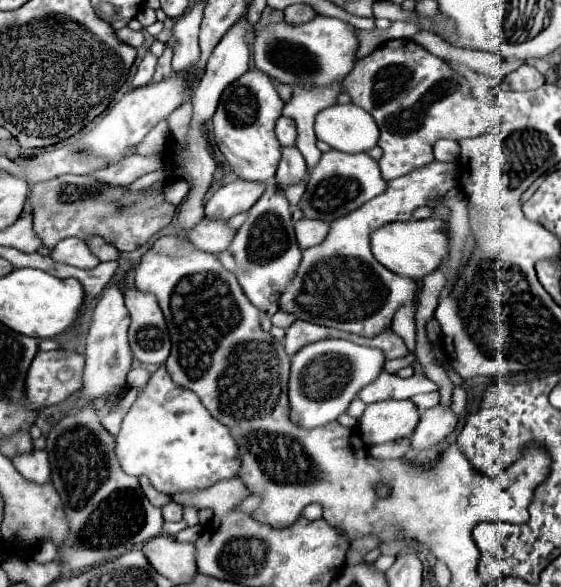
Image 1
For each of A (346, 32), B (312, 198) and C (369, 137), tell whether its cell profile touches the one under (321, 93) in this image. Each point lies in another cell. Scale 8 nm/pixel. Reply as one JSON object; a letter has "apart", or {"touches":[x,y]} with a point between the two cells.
{"A":{"touches":[316,85]},"B":{"touches":[316,163]},"C":{"touches":[315,119]}}

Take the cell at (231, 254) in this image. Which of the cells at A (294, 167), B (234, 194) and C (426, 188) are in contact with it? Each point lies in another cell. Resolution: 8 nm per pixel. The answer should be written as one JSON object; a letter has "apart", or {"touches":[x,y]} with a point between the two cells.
{"A":{"touches":[277,187]},"B":{"touches":[258,199]},"C":{"touches":[290,279]}}

